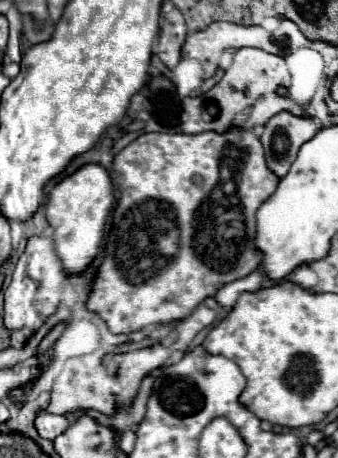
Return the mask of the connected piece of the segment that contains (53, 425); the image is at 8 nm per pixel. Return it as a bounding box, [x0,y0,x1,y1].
[34,412,68,440]

